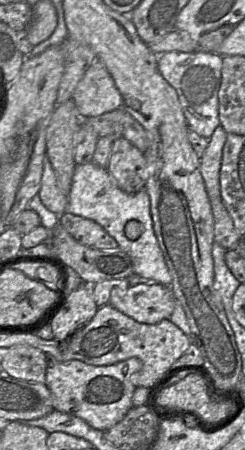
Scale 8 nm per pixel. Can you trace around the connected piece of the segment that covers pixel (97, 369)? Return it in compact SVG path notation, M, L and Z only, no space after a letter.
M46 354L46 385L51 393L54 410L75 415L93 428L106 431L117 424L133 407L135 390L131 376L142 368L138 358L106 366L94 366L80 360L59 361Z

